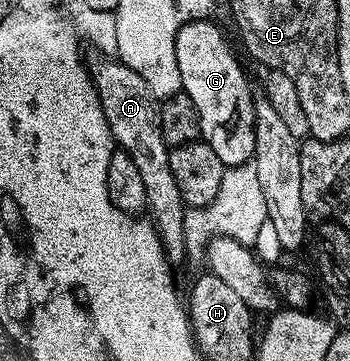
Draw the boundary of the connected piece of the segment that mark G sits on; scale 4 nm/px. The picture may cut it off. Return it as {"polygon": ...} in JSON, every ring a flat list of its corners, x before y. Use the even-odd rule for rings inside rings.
{"polygon":[[212,18,195,20,178,30,178,74,182,74,182,91,194,102,194,110,198,110,204,143,218,154,218,158,222,158,226,166,246,164,256,154,254,89,248,85,248,78,231,42,214,21]]}

